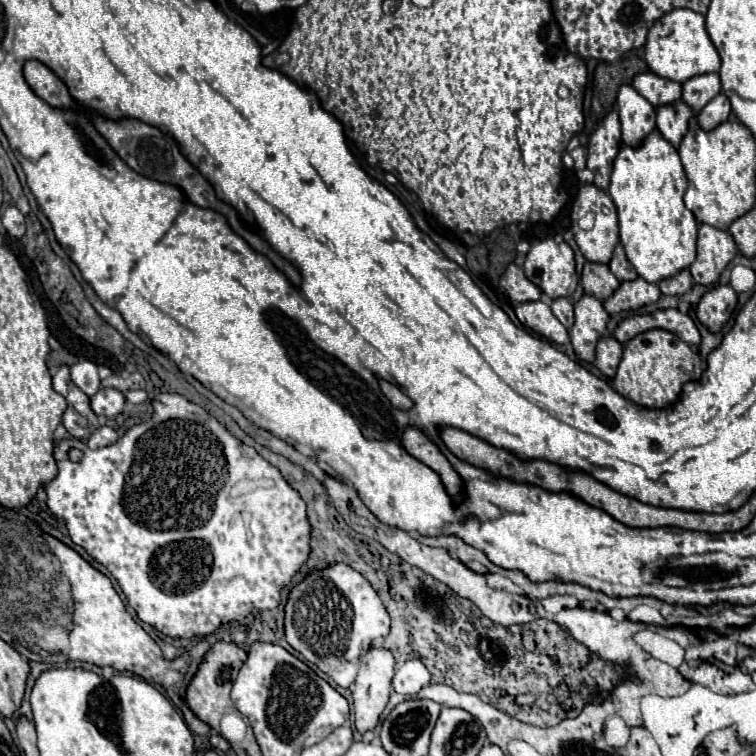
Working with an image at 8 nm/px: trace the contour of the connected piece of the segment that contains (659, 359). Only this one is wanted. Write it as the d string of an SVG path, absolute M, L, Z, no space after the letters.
M648 330L624 344L624 356L612 380L612 388L638 406L662 410L676 404L680 400L682 386L686 382L700 380L702 370L700 356L676 334L668 330Z

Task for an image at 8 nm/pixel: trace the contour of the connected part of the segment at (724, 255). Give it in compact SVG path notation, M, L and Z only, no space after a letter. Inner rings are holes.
M702 224L698 230L698 256L690 266L694 282L704 286L716 284L736 252L738 248L728 232Z

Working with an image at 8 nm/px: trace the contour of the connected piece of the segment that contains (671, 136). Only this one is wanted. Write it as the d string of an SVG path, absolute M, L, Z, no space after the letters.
M678 100L674 104L662 106L656 112L656 128L660 130L662 138L668 140L674 148L680 146L680 138L688 132L688 122L692 118L692 108Z

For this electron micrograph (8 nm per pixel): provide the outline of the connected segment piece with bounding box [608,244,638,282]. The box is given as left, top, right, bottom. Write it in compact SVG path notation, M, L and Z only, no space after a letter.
M622 244L616 246L614 256L612 256L608 268L612 270L612 274L614 274L620 282L624 282L624 280L636 280L636 278L638 278L636 270L630 266L630 262L628 262L628 258L626 258L626 254L624 254Z

